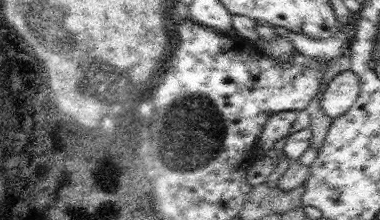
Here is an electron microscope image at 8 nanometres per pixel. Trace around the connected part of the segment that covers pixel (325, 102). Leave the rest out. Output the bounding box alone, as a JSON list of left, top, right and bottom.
[320,70,360,120]

